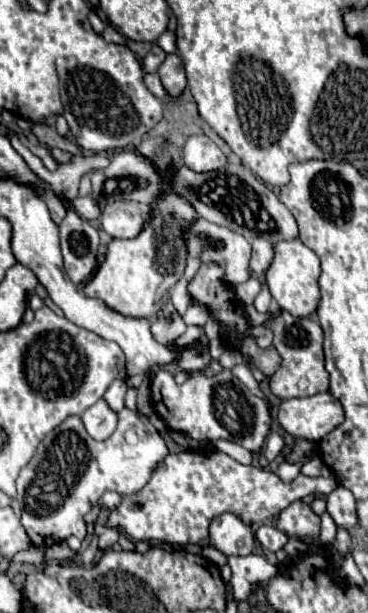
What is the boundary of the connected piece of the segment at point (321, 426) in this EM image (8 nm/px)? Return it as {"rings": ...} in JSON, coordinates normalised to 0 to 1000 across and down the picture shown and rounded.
{"rings":[[[861,641],[829,651],[774,651],[758,661],[753,684],[785,710],[867,719],[927,693],[938,677],[899,641]]]}

